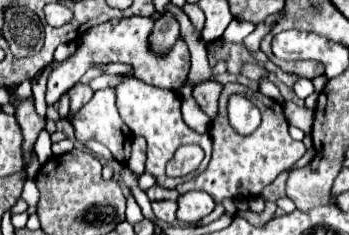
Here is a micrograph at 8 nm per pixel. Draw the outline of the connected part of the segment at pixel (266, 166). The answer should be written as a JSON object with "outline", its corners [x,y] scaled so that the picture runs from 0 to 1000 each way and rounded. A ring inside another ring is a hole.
{"outline":[[[653,349],[636,374],[630,426],[625,426],[625,485],[602,528],[602,587],[607,587],[613,638],[607,638],[607,681],[596,715],[562,757],[504,791],[504,809],[516,826],[533,826],[544,809],[585,809],[613,843],[619,868],[636,868],[642,843],[716,851],[716,843],[745,834],[756,791],[785,774],[802,732],[831,715],[842,689],[854,689],[877,655],[877,621],[865,604],[848,604],[825,570],[825,519],[819,519],[808,443],[797,443],[791,426],[768,409],[751,409],[745,391],[722,391],[716,374],[705,374],[699,391],[699,366],[676,349]],[[659,400],[693,400],[716,417],[716,434],[751,477],[751,528],[716,579],[682,579],[648,511],[648,409]]]}

